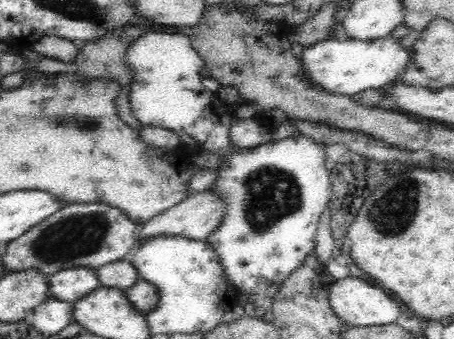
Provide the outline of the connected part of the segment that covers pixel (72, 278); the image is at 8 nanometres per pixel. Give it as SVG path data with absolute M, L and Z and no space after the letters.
M70 267L48 276L51 298L75 303L100 286L96 269Z

